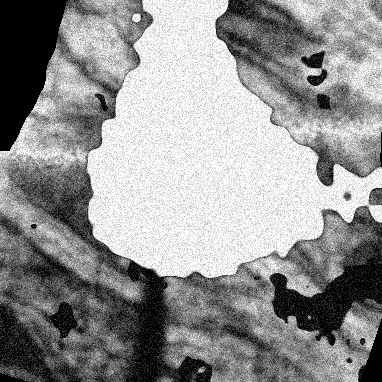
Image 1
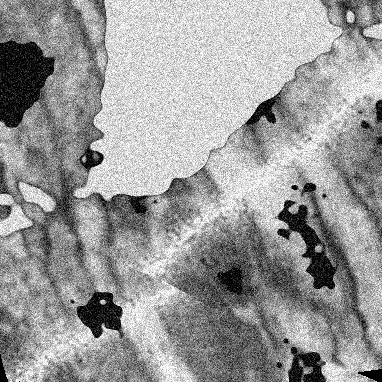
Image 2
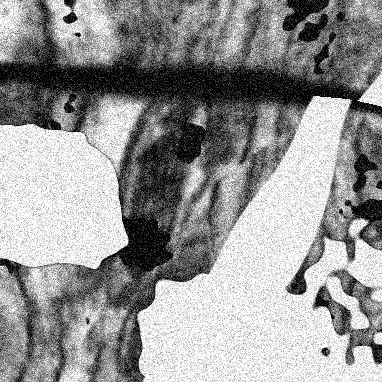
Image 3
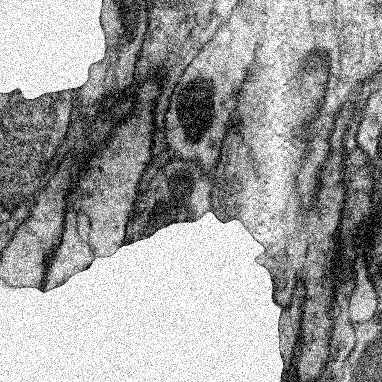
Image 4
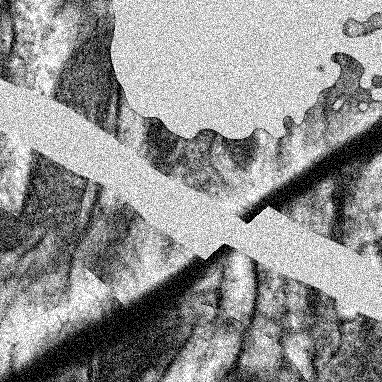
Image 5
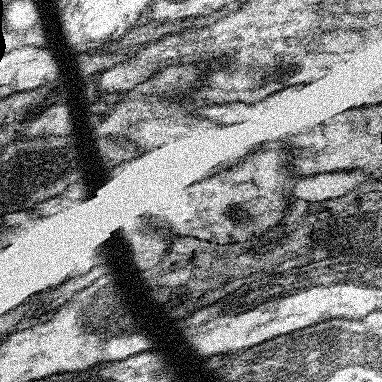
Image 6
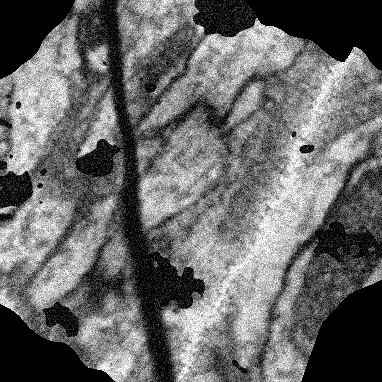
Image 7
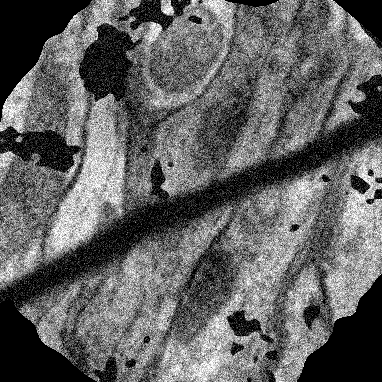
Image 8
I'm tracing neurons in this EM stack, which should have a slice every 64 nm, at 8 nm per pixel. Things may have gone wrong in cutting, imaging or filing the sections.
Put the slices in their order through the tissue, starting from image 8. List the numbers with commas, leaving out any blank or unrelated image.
8, 7, 6, 5, 4, 3, 2, 1

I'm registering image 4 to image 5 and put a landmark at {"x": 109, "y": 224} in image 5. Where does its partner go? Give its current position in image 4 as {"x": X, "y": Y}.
{"x": 80, "y": 162}

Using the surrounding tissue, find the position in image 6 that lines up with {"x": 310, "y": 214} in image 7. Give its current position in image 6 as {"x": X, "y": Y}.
{"x": 251, "y": 335}

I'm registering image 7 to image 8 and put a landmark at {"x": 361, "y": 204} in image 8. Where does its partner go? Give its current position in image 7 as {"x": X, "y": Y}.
{"x": 32, "y": 137}

